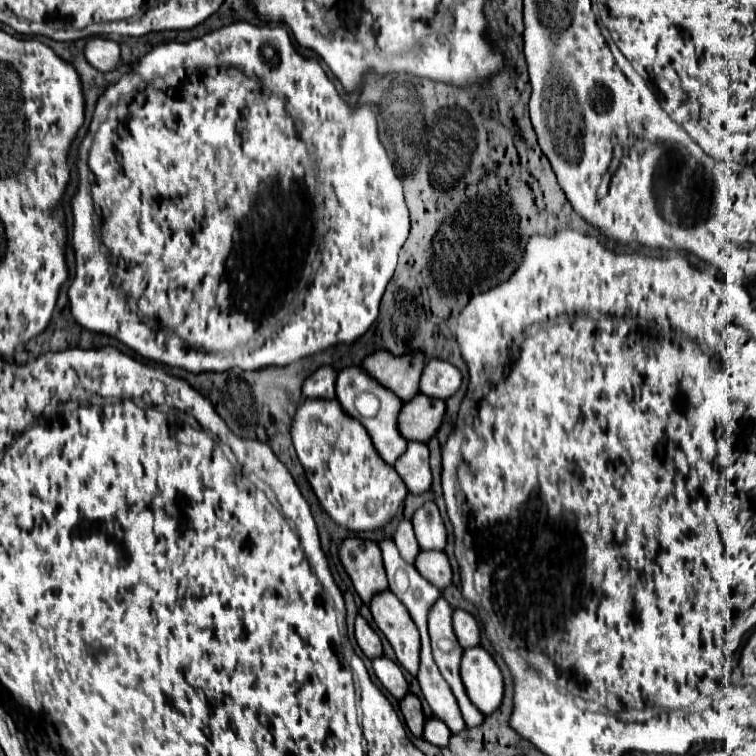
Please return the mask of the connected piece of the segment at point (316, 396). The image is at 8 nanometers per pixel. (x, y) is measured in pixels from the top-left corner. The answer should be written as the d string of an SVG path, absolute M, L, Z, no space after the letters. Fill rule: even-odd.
M329 366L313 372L303 384L303 398L313 400L333 400L335 398L335 370Z

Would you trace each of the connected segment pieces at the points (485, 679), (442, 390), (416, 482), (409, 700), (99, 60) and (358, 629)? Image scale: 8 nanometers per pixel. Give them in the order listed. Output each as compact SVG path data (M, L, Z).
M475 646L461 656L459 670L473 706L485 716L497 710L503 700L503 676L495 660L481 646Z
M445 360L425 362L419 382L421 394L437 400L447 400L459 390L459 386L461 386L461 372L453 364Z
M409 442L405 454L395 462L397 474L401 474L409 494L423 494L431 488L429 450L421 442Z
M405 694L405 698L399 702L399 706L401 706L401 714L403 714L403 718L405 718L407 728L409 728L415 736L421 736L421 734L423 734L425 716L423 716L419 698L417 698L415 694Z
M93 38L85 44L85 58L93 68L101 72L109 72L119 62L119 46L113 40Z
M359 614L355 618L355 640L357 640L357 646L361 648L361 652L367 658L377 658L377 656L383 654L383 646L381 646L379 636L367 624L367 620L363 616L359 616Z

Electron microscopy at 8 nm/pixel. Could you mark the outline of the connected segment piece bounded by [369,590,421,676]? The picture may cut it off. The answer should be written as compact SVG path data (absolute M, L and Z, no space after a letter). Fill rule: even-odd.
M383 590L377 592L371 602L369 610L373 614L373 620L377 628L385 634L389 644L393 646L399 664L409 672L417 674L419 670L419 632L409 618L409 612L405 606L395 598L393 592Z

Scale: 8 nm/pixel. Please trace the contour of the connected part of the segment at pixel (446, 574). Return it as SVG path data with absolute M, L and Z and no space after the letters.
M419 552L415 558L415 568L425 580L429 580L439 590L451 584L453 574L445 552Z

